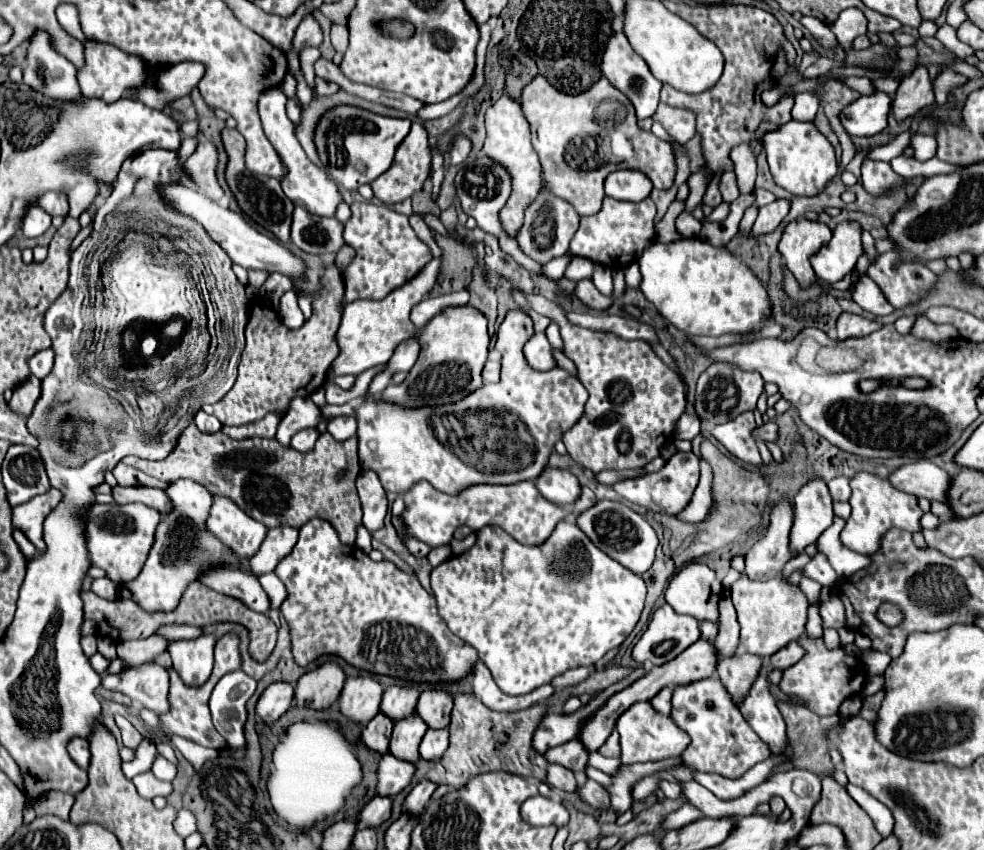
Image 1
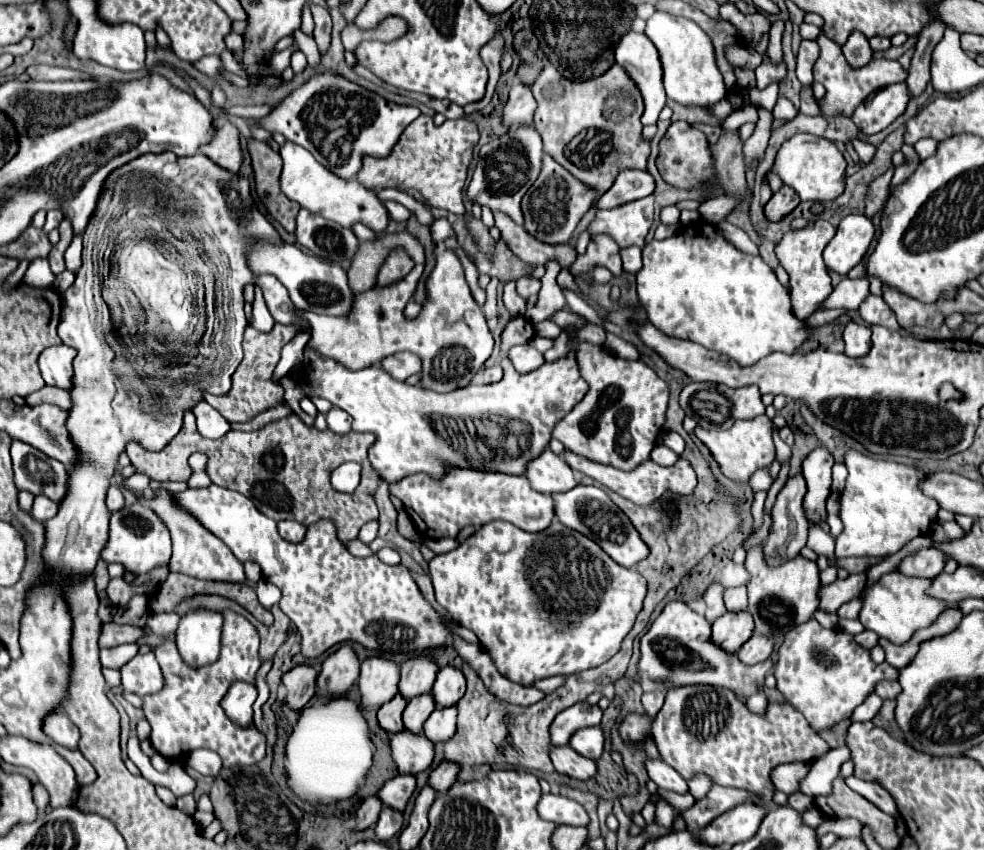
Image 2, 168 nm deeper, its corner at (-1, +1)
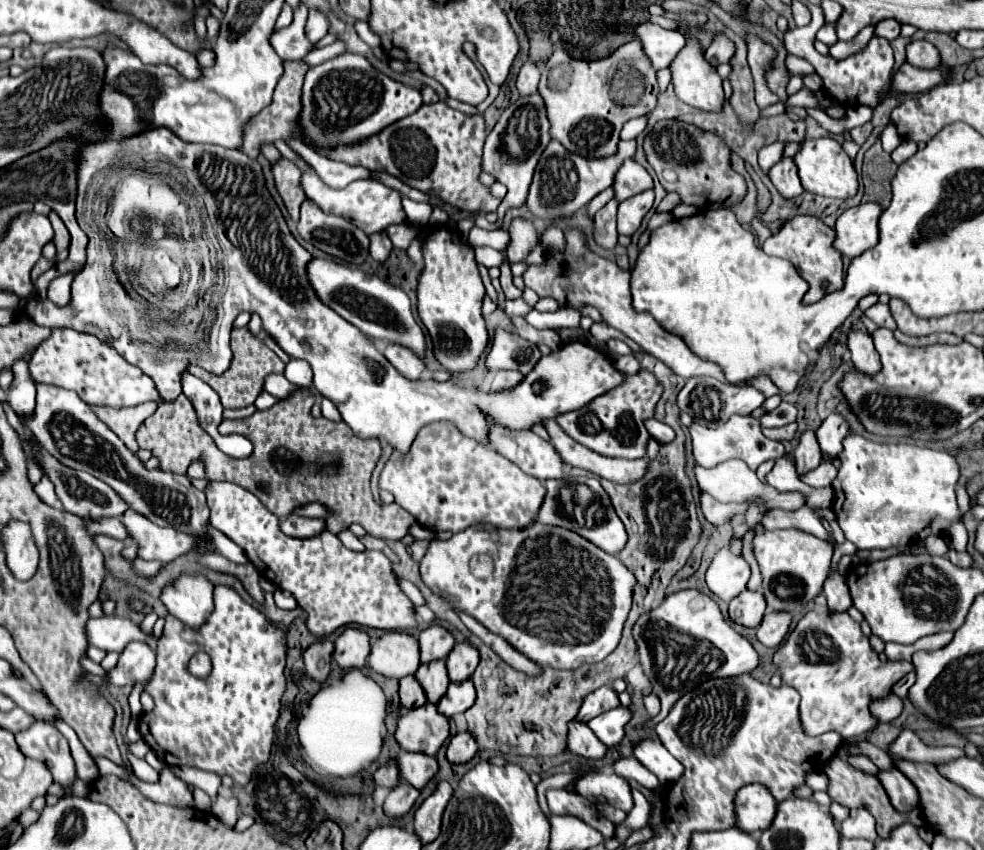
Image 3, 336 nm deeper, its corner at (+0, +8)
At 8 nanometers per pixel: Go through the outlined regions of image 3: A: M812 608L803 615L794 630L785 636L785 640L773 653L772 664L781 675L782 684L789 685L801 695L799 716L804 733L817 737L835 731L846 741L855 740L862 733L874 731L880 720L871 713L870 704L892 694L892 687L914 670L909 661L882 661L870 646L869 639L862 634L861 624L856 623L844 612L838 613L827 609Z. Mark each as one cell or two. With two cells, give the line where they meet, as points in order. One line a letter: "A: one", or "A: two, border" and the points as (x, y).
A: one

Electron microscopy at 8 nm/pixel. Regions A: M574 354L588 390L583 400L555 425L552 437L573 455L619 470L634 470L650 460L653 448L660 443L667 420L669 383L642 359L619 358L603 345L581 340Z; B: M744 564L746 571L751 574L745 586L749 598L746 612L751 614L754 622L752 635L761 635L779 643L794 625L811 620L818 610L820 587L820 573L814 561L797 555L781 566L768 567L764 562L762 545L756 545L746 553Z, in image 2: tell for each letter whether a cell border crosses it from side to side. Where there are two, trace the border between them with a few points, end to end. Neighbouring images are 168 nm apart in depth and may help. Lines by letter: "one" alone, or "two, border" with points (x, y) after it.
A: one
B: one

